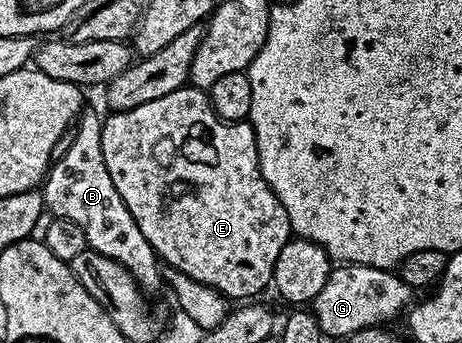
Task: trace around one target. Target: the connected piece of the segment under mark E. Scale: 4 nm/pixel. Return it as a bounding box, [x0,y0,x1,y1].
[105,87,293,299]

